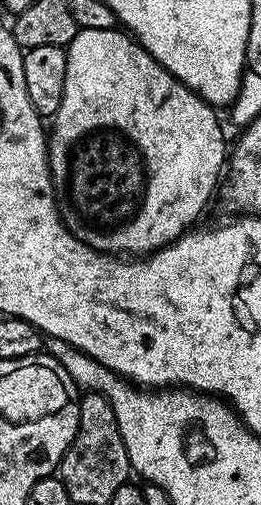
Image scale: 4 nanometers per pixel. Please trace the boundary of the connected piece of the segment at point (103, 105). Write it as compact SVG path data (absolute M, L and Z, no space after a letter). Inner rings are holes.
M82 27L78 30L77 36L70 41L65 56L67 77L63 85L63 101L59 105L57 114L52 116L51 130L47 135L49 177L53 181L53 194L57 197L57 208L61 210L61 220L65 222L65 228L91 249L118 257L144 257L158 251L160 247L166 247L168 243L174 243L196 224L193 222L204 213L213 190L216 187L218 190L219 180L227 163L227 143L225 147L225 135L221 132L220 121L217 120L218 112L210 103L200 99L187 84L176 79L171 73L167 73L167 69L163 69L163 65L159 65L159 61L155 61L155 57L146 53L140 43L130 38L124 30Z

